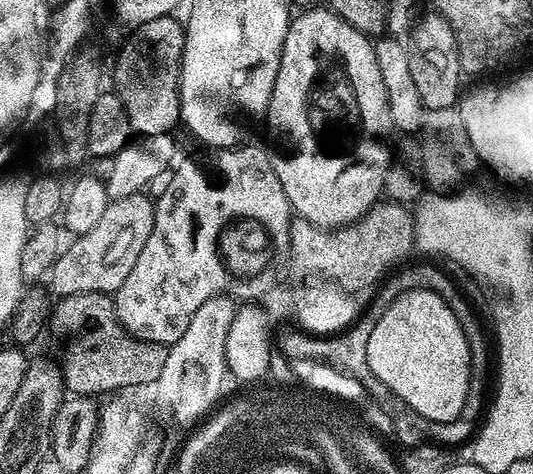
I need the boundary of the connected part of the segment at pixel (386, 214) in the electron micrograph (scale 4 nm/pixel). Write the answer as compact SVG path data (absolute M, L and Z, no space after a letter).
M384 199L373 205L369 213L362 219L335 231L320 229L316 225L311 225L308 221L293 220L290 227L290 247L288 251L290 265L293 265L298 272L304 275L318 275L314 277L333 282L351 295L358 295L360 291L370 287L371 289L375 288L393 270L403 266L409 260L407 257L414 253L415 243L416 222L409 206L398 205L394 201Z

